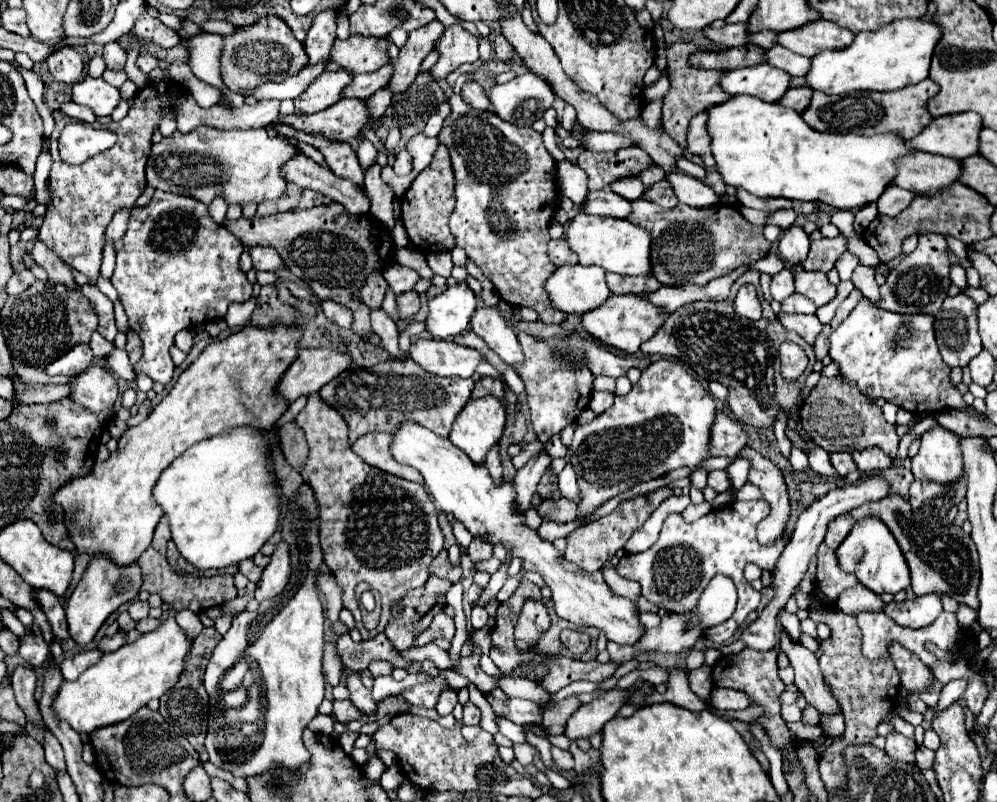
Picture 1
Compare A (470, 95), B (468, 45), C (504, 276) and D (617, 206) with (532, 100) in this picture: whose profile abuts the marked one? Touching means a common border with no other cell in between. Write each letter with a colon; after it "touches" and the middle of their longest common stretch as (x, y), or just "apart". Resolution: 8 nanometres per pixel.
A: touches (489, 100)
B: apart
C: touches (508, 121)
D: apart

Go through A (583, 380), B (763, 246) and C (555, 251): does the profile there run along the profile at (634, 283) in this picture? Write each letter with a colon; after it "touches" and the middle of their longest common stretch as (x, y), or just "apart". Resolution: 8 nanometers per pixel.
A: apart
B: touches (657, 279)
C: apart

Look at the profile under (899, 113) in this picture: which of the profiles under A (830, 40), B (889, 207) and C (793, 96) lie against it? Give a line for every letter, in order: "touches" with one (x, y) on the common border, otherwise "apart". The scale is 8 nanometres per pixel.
A: apart
B: apart
C: touches (809, 104)

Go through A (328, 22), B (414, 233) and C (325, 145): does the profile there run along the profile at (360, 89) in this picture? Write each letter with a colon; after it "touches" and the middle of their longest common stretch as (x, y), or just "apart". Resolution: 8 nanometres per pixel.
A: apart
B: apart
C: apart

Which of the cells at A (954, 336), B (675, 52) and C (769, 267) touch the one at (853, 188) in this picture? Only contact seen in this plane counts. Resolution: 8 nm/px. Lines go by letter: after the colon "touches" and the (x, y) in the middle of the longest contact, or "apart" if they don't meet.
A: apart
B: touches (717, 104)
C: apart

